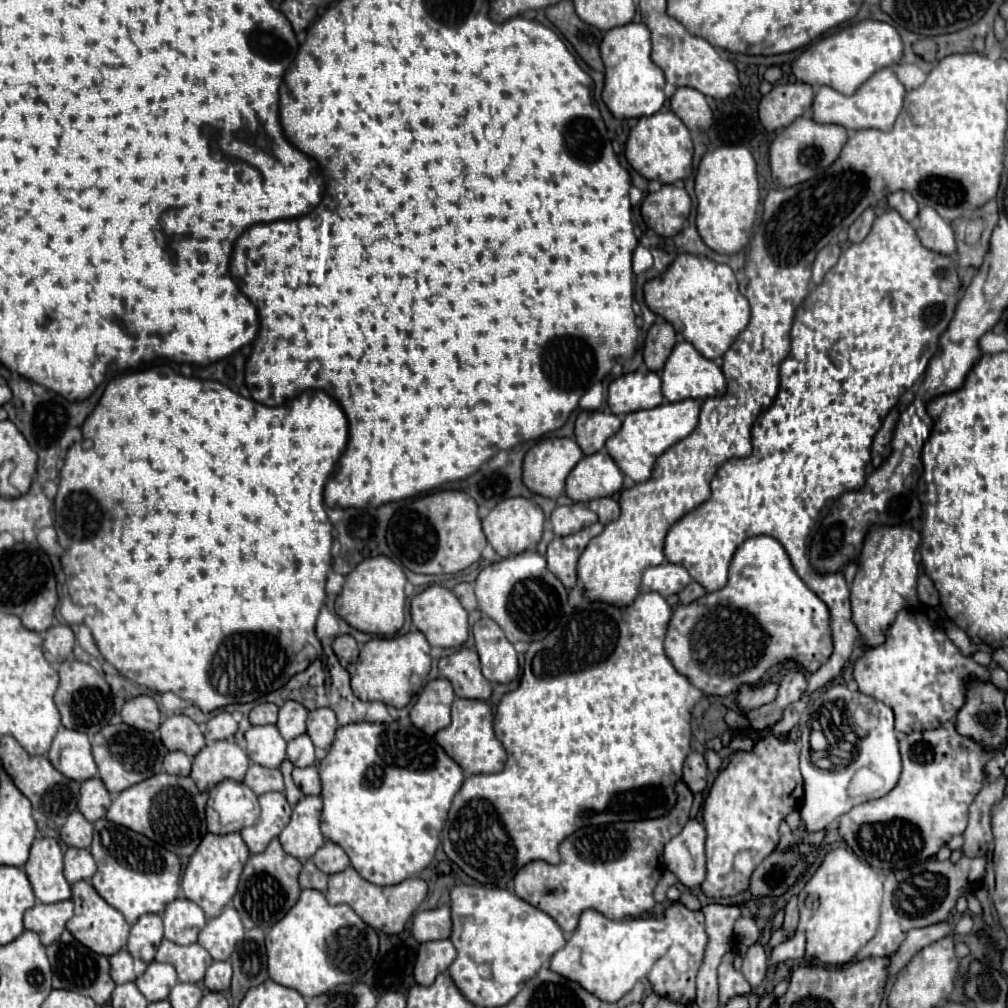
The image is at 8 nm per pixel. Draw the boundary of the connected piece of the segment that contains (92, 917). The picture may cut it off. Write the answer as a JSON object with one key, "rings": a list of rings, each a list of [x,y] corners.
{"rings":[[[79,880],[73,886],[73,904],[75,904],[75,914],[73,918],[67,922],[67,930],[79,940],[83,942],[83,946],[87,946],[89,950],[95,950],[97,954],[103,956],[113,956],[115,952],[119,952],[121,948],[127,946],[127,938],[129,938],[129,924],[123,918],[123,914],[119,910],[115,910],[113,906],[109,906],[99,894],[97,890],[91,886],[91,882],[87,880]]]}

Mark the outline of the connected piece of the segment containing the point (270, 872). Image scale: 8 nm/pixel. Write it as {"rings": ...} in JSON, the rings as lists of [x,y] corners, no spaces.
{"rings":[[[271,840],[267,850],[261,854],[249,856],[245,870],[241,874],[241,882],[237,888],[237,894],[233,898],[235,910],[239,910],[239,916],[243,918],[245,928],[261,928],[263,932],[271,930],[273,924],[277,924],[297,902],[301,888],[299,888],[299,872],[301,872],[301,862],[287,854],[279,840]]]}

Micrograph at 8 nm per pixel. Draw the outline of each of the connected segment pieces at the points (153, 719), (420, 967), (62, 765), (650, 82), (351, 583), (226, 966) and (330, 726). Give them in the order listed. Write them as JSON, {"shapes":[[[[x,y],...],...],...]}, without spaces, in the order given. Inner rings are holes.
{"shapes":[[[[137,696],[127,700],[121,710],[121,718],[125,724],[147,732],[155,732],[161,724],[159,706],[151,696]]],[[[435,940],[435,942],[423,942],[419,948],[417,964],[415,964],[415,980],[423,986],[429,986],[435,982],[437,974],[445,972],[451,962],[457,958],[457,950],[451,944],[451,940]]],[[[61,728],[51,744],[47,758],[61,774],[67,774],[67,778],[75,778],[77,782],[85,782],[97,776],[91,744],[83,732]]],[[[643,22],[611,28],[601,42],[601,58],[605,64],[603,102],[615,118],[641,118],[661,110],[665,102],[665,76],[651,60],[651,32]]],[[[373,556],[357,564],[357,568],[345,576],[343,592],[335,600],[337,614],[353,628],[379,636],[393,636],[405,622],[405,584],[407,576],[399,564],[387,556]]],[[[213,962],[205,974],[205,986],[209,990],[227,990],[231,984],[231,964],[229,962]]],[[[319,708],[319,710],[309,712],[309,718],[307,718],[307,736],[313,740],[315,748],[329,750],[331,744],[333,744],[337,728],[339,728],[339,724],[337,724],[337,718],[335,718],[333,710]]]]}

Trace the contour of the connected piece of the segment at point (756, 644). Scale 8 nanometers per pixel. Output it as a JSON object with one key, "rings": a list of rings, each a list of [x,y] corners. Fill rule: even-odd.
{"rings":[[[771,536],[747,538],[735,552],[729,566],[729,582],[723,590],[709,592],[691,604],[675,608],[669,622],[665,652],[675,668],[685,674],[705,696],[729,696],[741,686],[755,686],[761,676],[787,660],[797,662],[805,672],[815,672],[833,654],[831,616],[827,604],[797,576],[785,548]]]}

